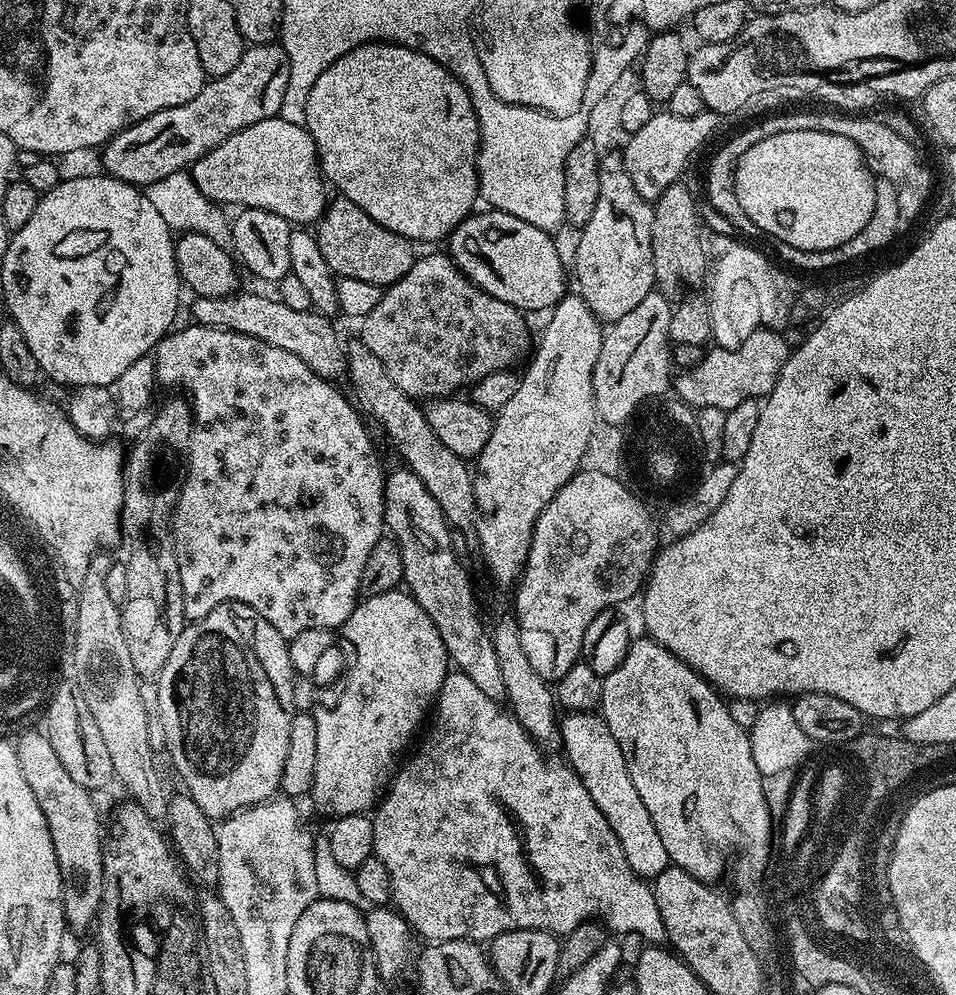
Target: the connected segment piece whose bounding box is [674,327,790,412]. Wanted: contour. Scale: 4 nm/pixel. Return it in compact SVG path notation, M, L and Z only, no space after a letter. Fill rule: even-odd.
M770 327L758 328L736 349L716 346L712 350L689 372L684 372L681 376L679 373L674 380L675 395L693 410L718 406L723 412L728 412L738 406L738 402L767 397L778 382L782 366L790 355L788 344L781 333Z

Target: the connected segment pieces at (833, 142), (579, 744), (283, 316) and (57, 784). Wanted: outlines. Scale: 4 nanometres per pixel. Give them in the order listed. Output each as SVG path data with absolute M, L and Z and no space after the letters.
M790 130L789 132L779 132L770 138L762 138L762 142L750 146L750 150L746 150L746 154L742 154L736 167L736 193L738 202L744 211L745 221L749 225L753 224L754 227L761 228L766 235L773 236L771 238L773 241L779 242L781 245L789 244L798 250L824 251L849 242L850 238L858 235L870 222L875 212L876 181L873 179L872 172L860 152L859 146L850 142L850 138L842 138L842 134L830 134L822 130Z
M569 711L565 716L568 717L565 720L563 717L558 724L558 739L564 743L563 755L568 767L576 772L582 786L586 786L586 794L590 794L594 806L602 810L610 830L614 830L615 837L622 844L622 854L626 854L630 870L649 882L655 880L662 870L670 866L666 846L662 846L662 838L658 838L658 830L654 830L654 821L642 803L638 790L634 790L634 782L630 782L626 758L622 758L622 750L618 750L618 742L614 742L610 726L606 726L603 716L595 711Z
M237 290L222 298L197 296L191 302L191 319L195 323L207 328L221 328L227 332L246 334L270 346L278 346L278 350L290 350L290 354L302 358L302 362L306 362L306 366L310 366L310 370L314 370L314 374L318 374L323 380L340 382L348 375L346 348L343 343L340 345L340 336L332 325L333 321L315 310L294 310L275 295L263 296L260 292L243 290Z
M40 730L28 731L21 731L14 740L18 767L22 770L22 778L26 778L26 786L34 790L34 798L38 798L38 806L42 806L42 814L46 814L46 826L54 842L54 854L58 858L58 870L62 878L62 898L60 900L64 904L64 923L67 931L69 933L84 932L91 924L93 927L97 923L100 914L102 854L104 853L100 816L96 813L95 802L92 801L93 793L87 788L78 786L78 782L74 782L70 774L66 774L66 766L58 762L58 754L54 754L54 746L50 746L50 738L47 734Z

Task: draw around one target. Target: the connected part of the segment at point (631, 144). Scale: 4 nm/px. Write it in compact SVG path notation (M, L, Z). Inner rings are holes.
M667 110L657 111L642 126L642 130L627 137L628 145L622 149L626 174L634 182L634 190L649 202L657 200L671 184L677 183L688 168L688 159L707 142L716 128L717 113L705 111L694 118L678 118Z

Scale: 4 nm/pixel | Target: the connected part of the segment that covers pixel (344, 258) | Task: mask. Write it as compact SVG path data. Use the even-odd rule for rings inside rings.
M337 195L325 208L314 228L314 235L318 242L318 250L322 250L322 258L326 258L326 266L337 276L358 278L362 282L387 286L398 282L410 266L418 258L413 241L404 236L394 234L394 230L386 230L366 210L358 210L354 202L346 197Z

